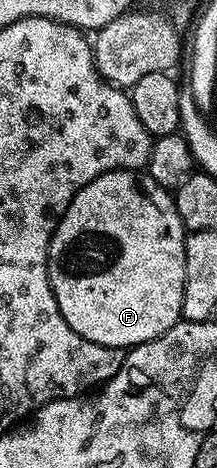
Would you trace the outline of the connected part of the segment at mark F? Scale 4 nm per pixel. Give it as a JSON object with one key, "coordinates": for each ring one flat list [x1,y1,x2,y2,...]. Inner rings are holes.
{"coordinates":[[112,169,87,183,71,199,49,244,49,282,67,327,103,347,130,350,182,320,185,286,185,225,170,190,159,187,148,172]]}

